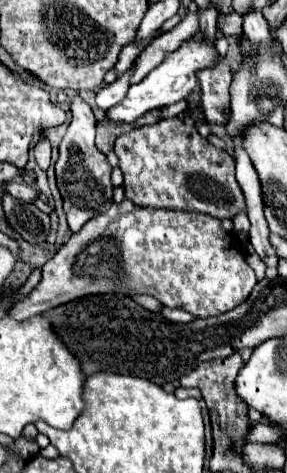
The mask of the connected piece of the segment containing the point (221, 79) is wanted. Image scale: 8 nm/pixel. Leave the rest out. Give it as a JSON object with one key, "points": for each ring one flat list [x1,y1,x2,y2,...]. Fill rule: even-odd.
{"points":[[222,59,216,67,204,69,197,74,202,89,202,107,208,122,222,125,224,113,222,109,228,107,228,87,232,81,232,69,226,59]]}

